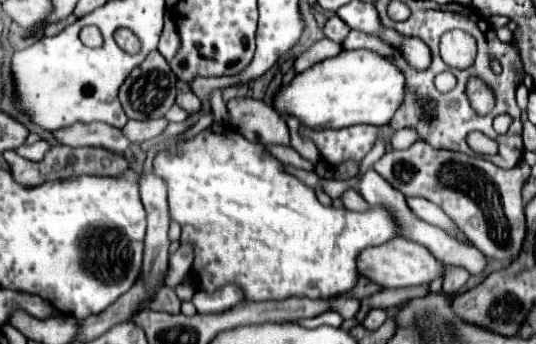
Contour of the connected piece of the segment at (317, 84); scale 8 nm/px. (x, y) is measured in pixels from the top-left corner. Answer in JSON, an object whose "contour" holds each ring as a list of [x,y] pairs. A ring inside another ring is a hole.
{"contour":[[[365,49],[341,51],[297,73],[289,85],[281,85],[273,97],[273,109],[297,117],[309,129],[343,129],[357,123],[387,125],[401,105],[403,89],[405,77],[391,61]]]}

